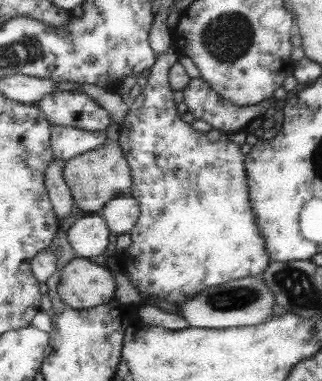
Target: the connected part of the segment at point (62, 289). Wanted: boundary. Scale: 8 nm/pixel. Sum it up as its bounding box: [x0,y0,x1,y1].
[57,257,117,309]

